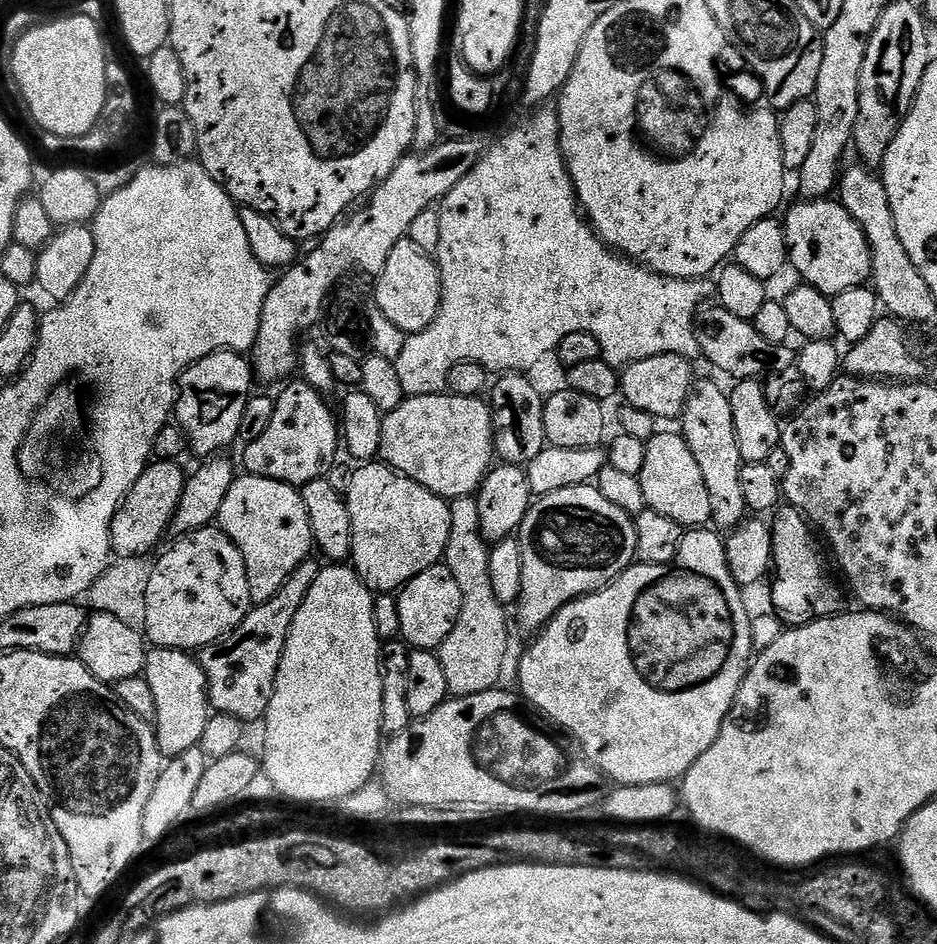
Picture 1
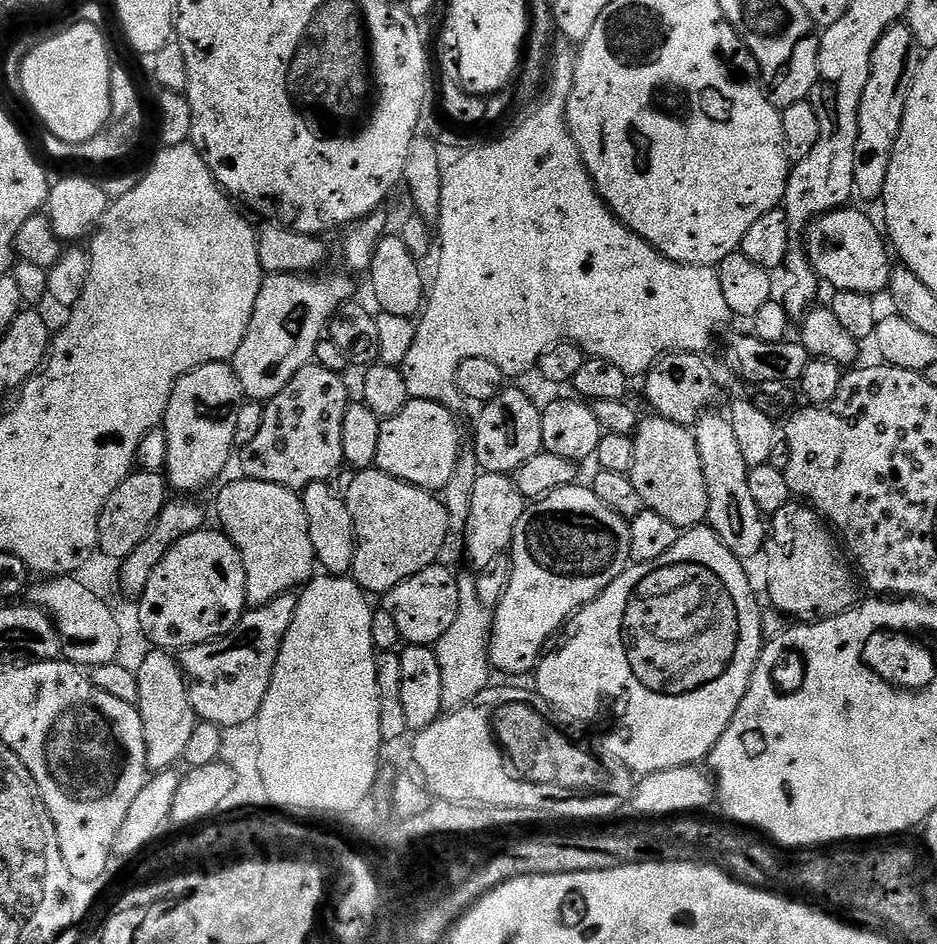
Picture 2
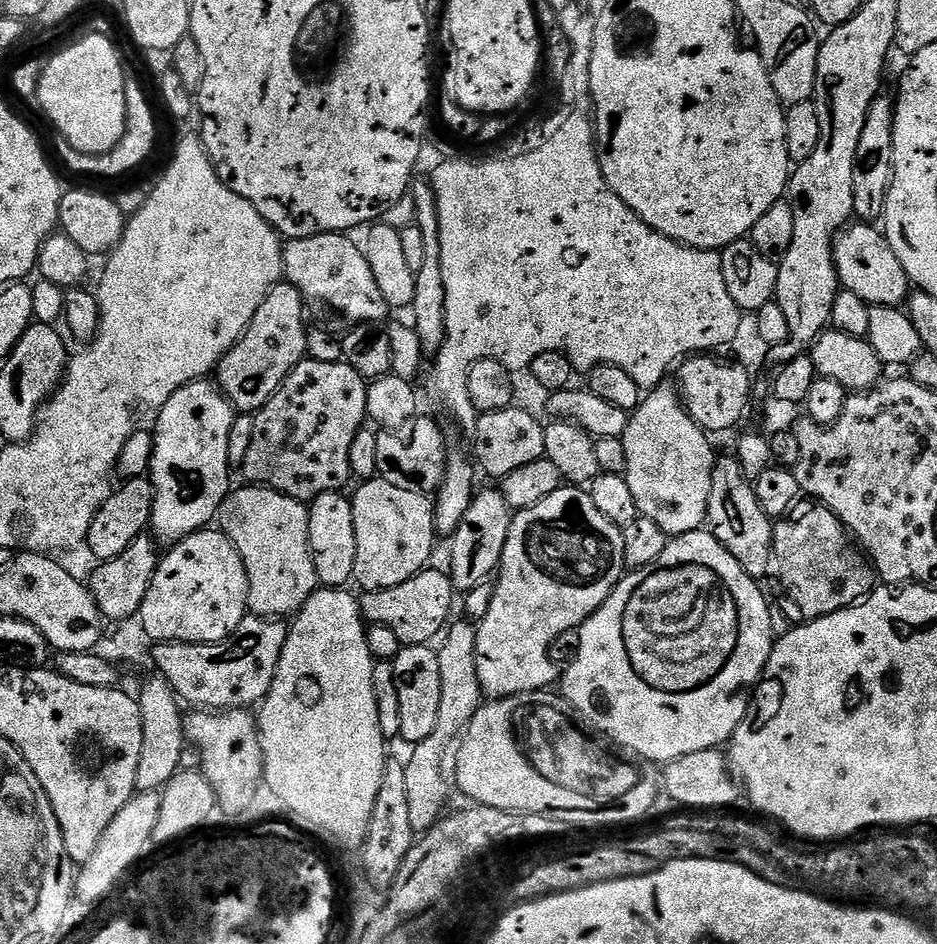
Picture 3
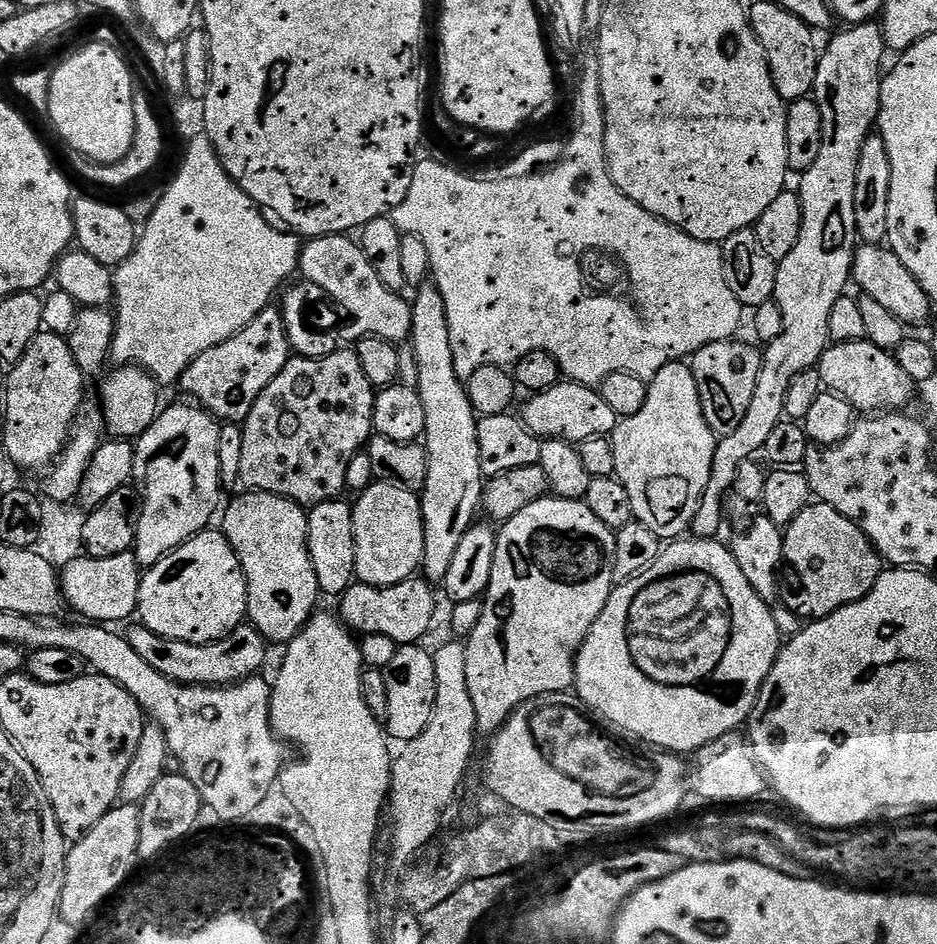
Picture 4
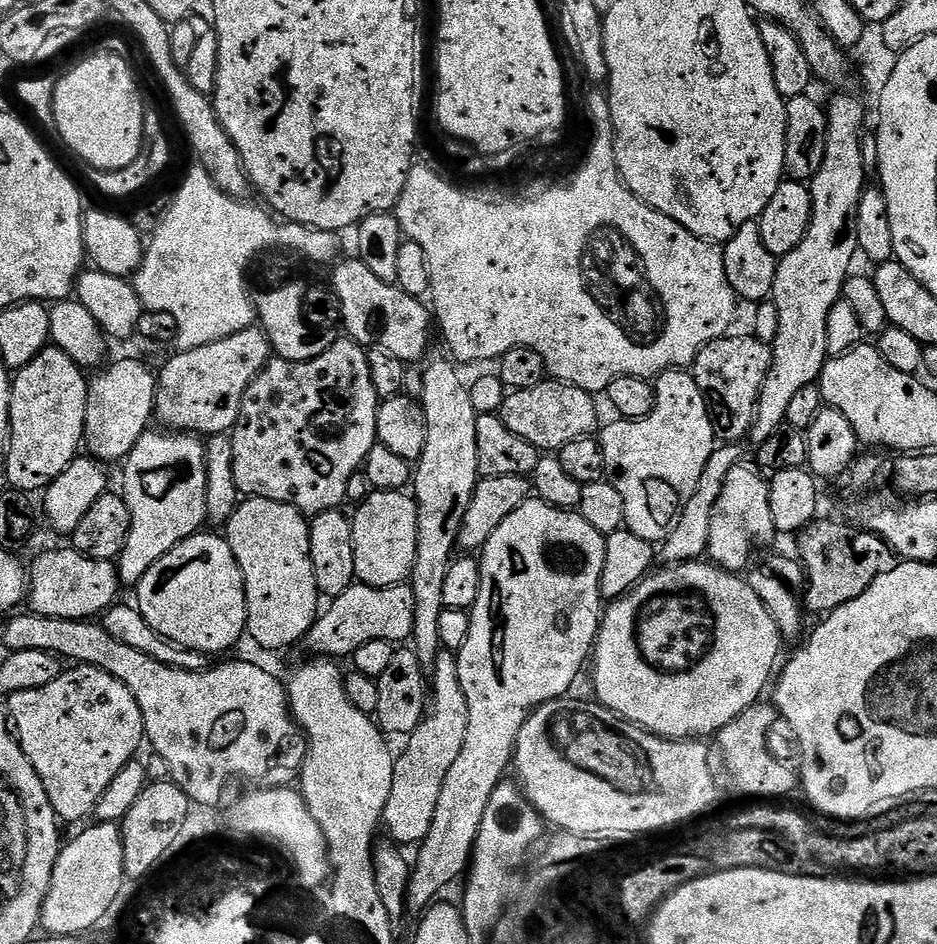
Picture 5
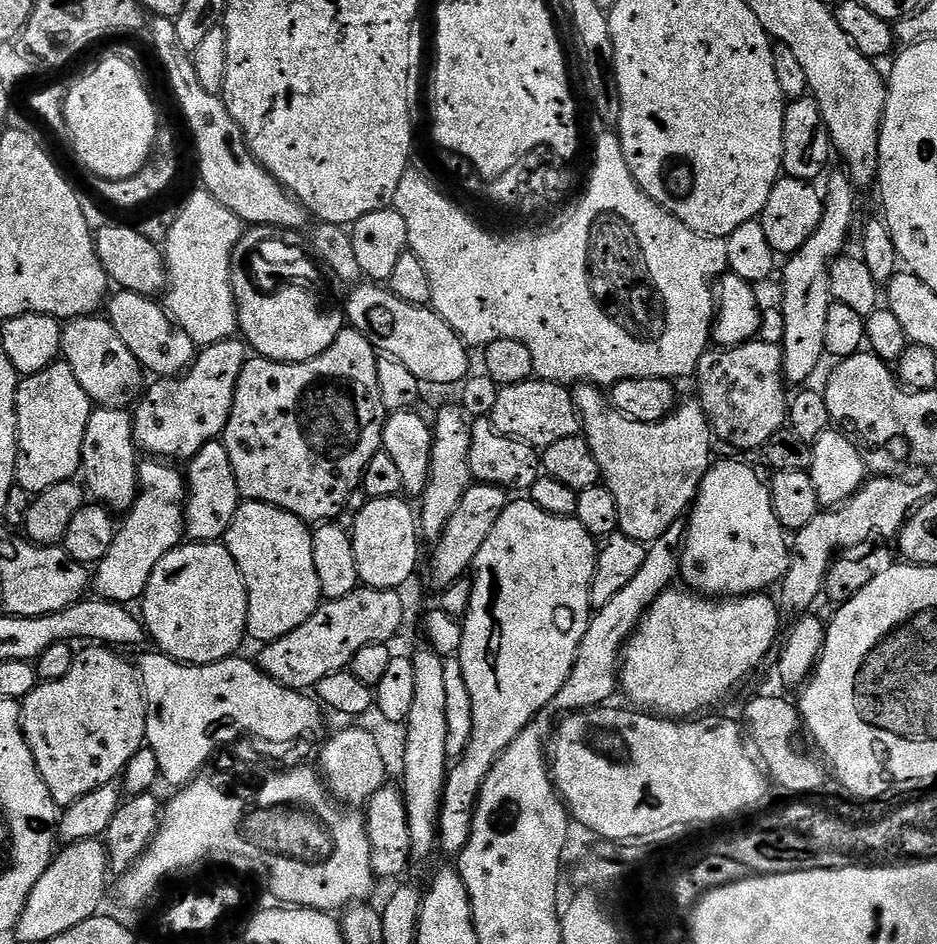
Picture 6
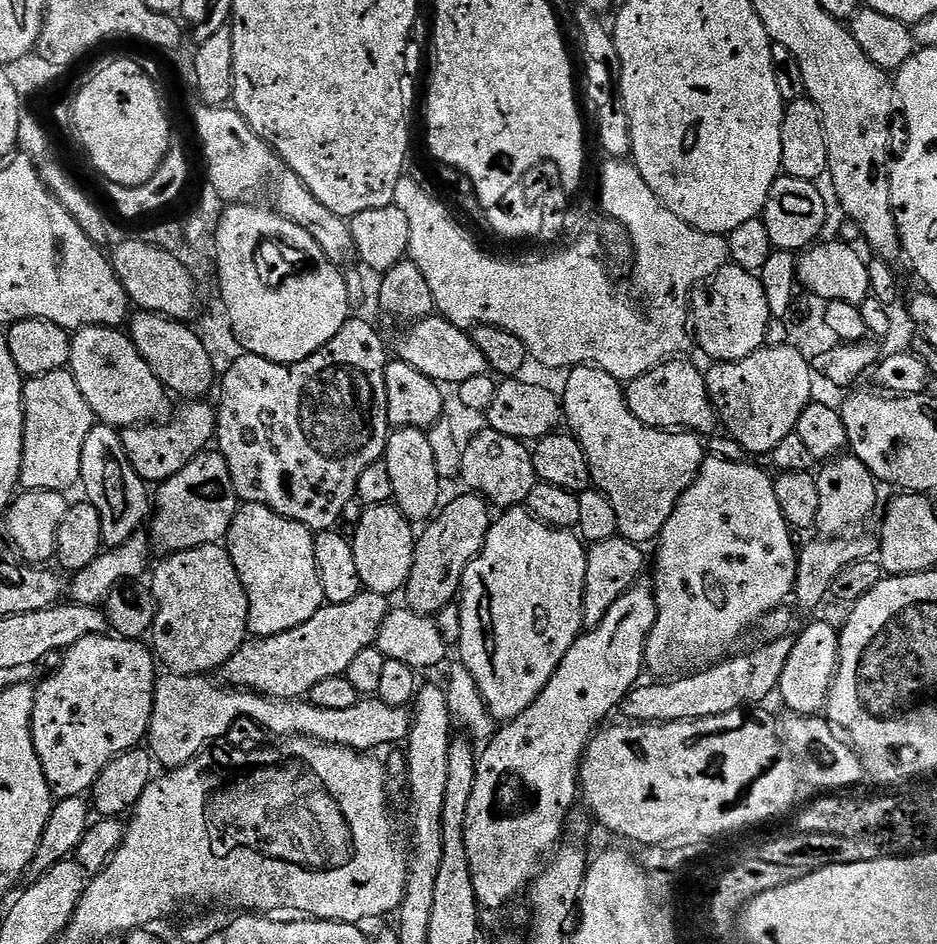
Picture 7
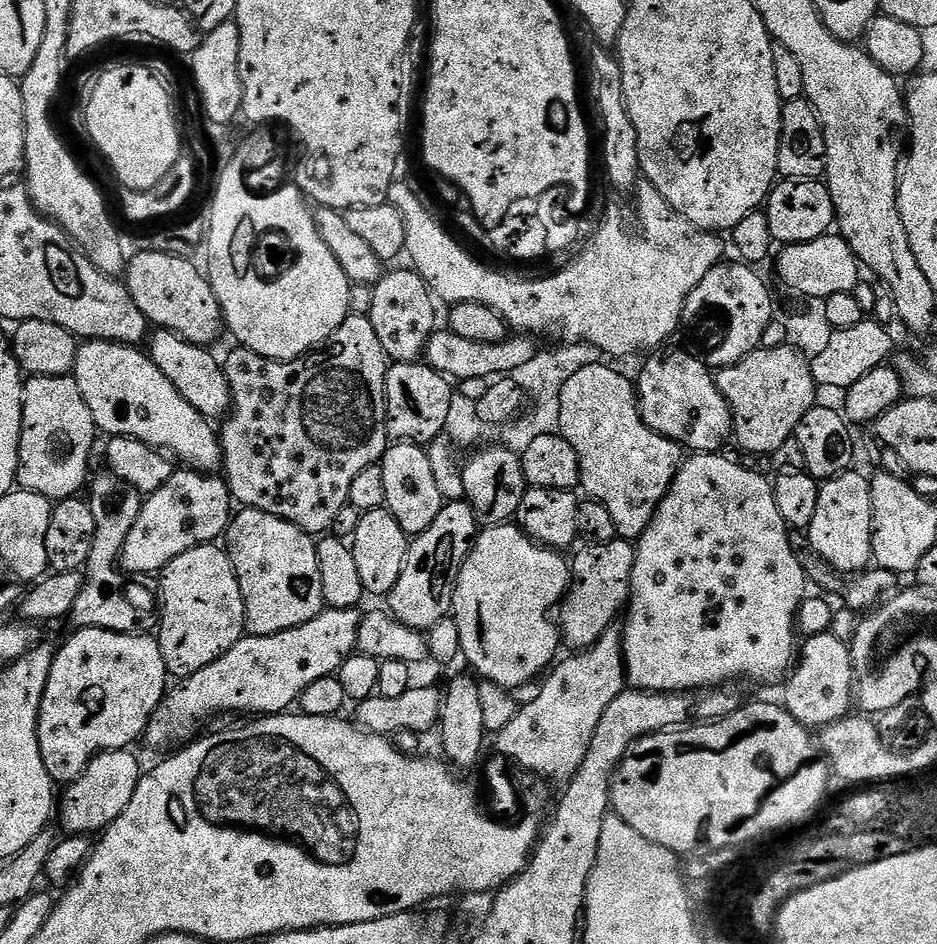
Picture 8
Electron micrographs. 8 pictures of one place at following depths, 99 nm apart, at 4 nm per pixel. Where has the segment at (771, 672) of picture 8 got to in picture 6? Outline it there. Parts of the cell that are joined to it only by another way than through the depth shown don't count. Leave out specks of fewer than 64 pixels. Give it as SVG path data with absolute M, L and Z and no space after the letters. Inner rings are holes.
M717 459L702 478L686 520L684 550L680 553L680 576L685 580L683 583L705 598L735 598L760 594L768 590L771 584L776 586L783 581L788 569L789 551L790 540L774 514L772 490L766 480L740 460Z

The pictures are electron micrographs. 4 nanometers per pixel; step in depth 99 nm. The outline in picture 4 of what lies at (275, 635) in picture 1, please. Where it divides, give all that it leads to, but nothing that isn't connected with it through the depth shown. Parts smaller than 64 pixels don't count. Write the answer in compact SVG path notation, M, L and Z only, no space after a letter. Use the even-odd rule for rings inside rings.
M136 622L126 638L130 646L134 646L142 659L149 666L154 666L158 674L170 678L179 684L200 684L204 687L219 687L236 683L239 680L248 679L257 675L261 670L264 659L270 651L264 635L251 626L235 628L226 638L215 640L212 644L191 644L190 642L178 642L174 638L162 638L154 634L142 623Z

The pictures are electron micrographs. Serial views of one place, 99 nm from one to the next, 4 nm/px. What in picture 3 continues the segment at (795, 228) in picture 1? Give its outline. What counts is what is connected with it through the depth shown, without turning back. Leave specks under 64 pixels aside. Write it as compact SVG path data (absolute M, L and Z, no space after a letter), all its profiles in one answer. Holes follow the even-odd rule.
M856 222L845 227L832 245L839 287L850 294L858 294L869 306L881 304L891 308L903 305L910 295L910 281L898 254L890 250L890 242L879 227L868 222Z

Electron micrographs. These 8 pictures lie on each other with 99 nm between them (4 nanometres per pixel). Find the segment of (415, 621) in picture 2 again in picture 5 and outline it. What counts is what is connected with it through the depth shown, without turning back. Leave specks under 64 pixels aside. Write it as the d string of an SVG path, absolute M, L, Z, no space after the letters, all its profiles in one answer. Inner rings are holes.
M357 582L329 604L332 605L329 608L327 605L317 615L306 637L306 644L320 655L317 657L348 658L358 650L358 646L366 646L366 642L375 640L385 640L395 645L411 641L414 630L414 594L407 583L375 588Z

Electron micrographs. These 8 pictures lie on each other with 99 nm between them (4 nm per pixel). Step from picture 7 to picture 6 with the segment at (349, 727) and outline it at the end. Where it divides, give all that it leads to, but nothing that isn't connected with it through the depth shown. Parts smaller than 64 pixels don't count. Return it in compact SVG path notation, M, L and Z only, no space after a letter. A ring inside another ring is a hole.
M159 650L151 651L141 654L140 664L138 660L140 684L144 688L148 715L144 738L147 747L154 750L154 758L158 758L163 783L176 784L175 786L188 784L205 771L209 763L207 760L219 748L234 743L239 736L257 736L272 744L292 744L295 740L316 740L320 735L325 735L325 709L311 695L294 688L282 687L260 669L259 663L252 661L251 664L248 660L240 660L239 655L234 655L213 664L183 664L171 660Z

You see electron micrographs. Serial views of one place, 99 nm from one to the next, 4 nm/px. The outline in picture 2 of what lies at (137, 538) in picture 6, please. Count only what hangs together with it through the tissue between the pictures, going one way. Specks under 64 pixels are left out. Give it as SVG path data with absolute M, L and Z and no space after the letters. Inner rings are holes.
M231 363L203 364L190 370L176 383L166 406L163 430L166 434L166 479L168 487L176 494L200 494L207 484L212 484L224 472L228 459L233 459L237 447L238 410L246 403L242 382Z

